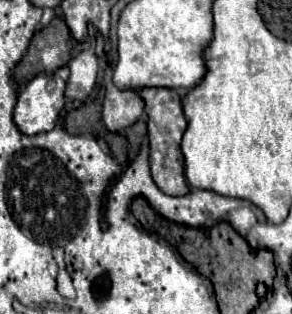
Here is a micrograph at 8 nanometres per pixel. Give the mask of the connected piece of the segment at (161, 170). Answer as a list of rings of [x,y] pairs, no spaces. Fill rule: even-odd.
[[[145,87],[139,89],[139,97],[145,101],[147,113],[147,127],[149,127],[149,161],[151,161],[151,175],[155,185],[167,195],[185,195],[189,185],[183,177],[183,155],[181,155],[181,137],[187,129],[187,119],[183,115],[181,97],[169,89],[155,89]]]

